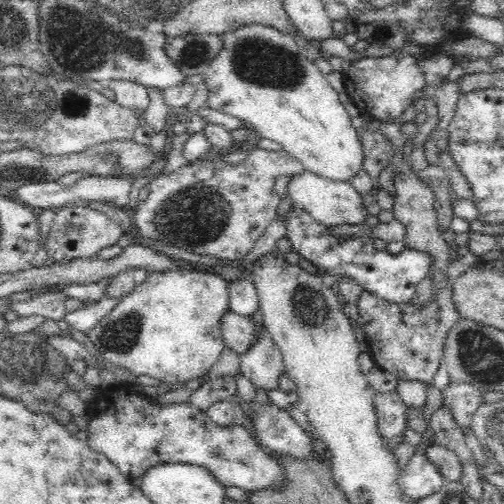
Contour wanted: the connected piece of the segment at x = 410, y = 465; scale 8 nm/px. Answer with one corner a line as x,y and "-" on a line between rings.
418,450
400,471
397,483
402,494
417,501
435,493
444,480
424,452

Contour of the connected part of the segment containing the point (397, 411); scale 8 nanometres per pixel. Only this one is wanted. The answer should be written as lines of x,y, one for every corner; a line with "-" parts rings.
396,391
376,393
375,406
378,416
378,430
387,447
394,450
400,442
404,442
406,430
406,406

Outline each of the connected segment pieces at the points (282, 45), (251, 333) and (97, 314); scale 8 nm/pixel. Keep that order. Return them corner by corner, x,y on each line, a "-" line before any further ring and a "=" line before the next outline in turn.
254,22
222,32
218,37
222,39
222,46
200,75
207,89
206,106
239,119
245,126
256,130
260,138
276,142
282,150
298,159
305,170
318,176
334,181
347,181
362,169
362,143
350,124
351,117
314,61
301,53
293,36
=
227,311
220,322
225,347
234,350
239,356
256,341
257,329
250,317
242,317
=
100,298
94,303
85,303
79,310
66,313
64,316
65,326
74,329
80,333
90,336
90,330
98,323
102,322
116,306
117,300
111,298

